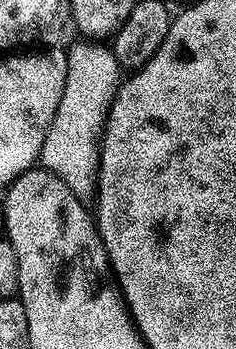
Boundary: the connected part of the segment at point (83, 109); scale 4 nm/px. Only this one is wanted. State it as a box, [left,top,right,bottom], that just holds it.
[40,40,120,196]

